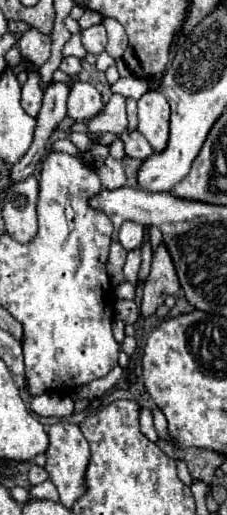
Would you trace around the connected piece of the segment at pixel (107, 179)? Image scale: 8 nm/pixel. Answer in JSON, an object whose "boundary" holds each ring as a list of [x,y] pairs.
{"boundary":[[[109,156],[97,172],[99,172],[99,178],[101,178],[103,188],[109,188],[109,190],[123,188],[125,182],[127,182],[127,178],[125,178],[125,170],[123,170],[123,164],[121,164],[119,160],[115,160],[113,156]]]}

